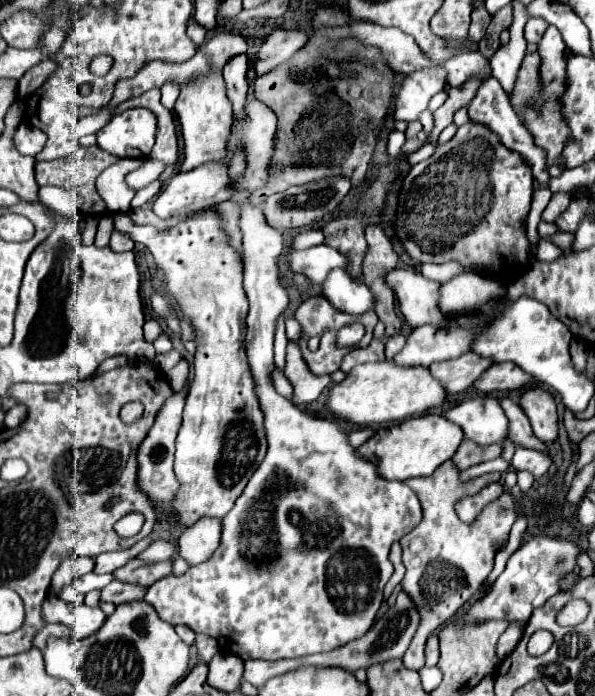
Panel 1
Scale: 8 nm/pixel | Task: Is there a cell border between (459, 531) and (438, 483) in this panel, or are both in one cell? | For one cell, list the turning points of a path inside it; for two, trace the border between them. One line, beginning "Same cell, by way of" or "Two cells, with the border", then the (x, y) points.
Same cell, by way of (444, 508)

